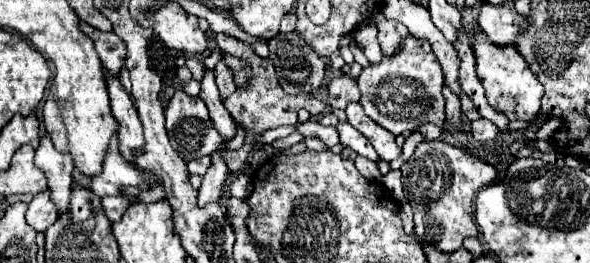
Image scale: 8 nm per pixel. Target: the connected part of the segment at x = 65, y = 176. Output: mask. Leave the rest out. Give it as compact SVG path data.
M46 132L40 138L40 146L36 150L34 162L38 168L44 170L48 178L54 204L58 206L60 212L66 212L70 200L70 188L72 188L72 170L74 170L74 162L70 162L70 154L58 152L50 140L50 134Z

